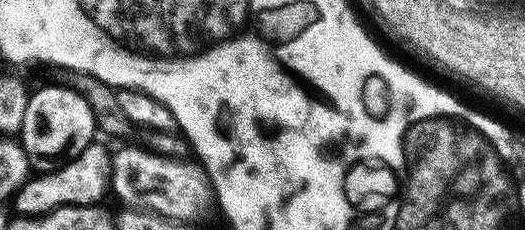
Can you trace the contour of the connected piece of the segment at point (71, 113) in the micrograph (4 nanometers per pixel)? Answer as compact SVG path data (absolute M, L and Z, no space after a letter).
M43 86L27 100L25 120L18 137L27 154L27 165L35 172L58 170L65 162L81 156L85 148L96 141L97 127L91 102L79 91L65 86Z

